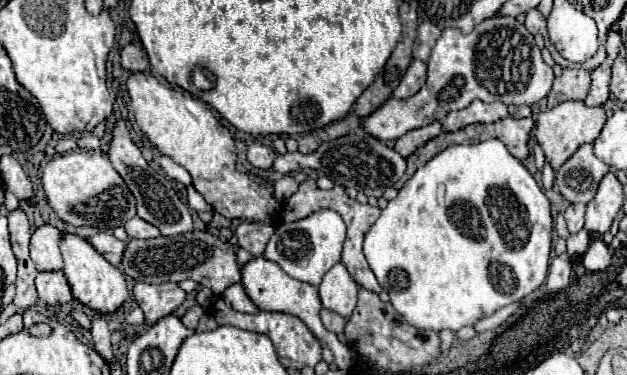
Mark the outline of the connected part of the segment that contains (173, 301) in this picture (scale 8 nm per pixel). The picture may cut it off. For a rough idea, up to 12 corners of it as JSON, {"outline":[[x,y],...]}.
{"outline":[[135,283],[133,295],[155,323],[187,293],[177,283]]}

